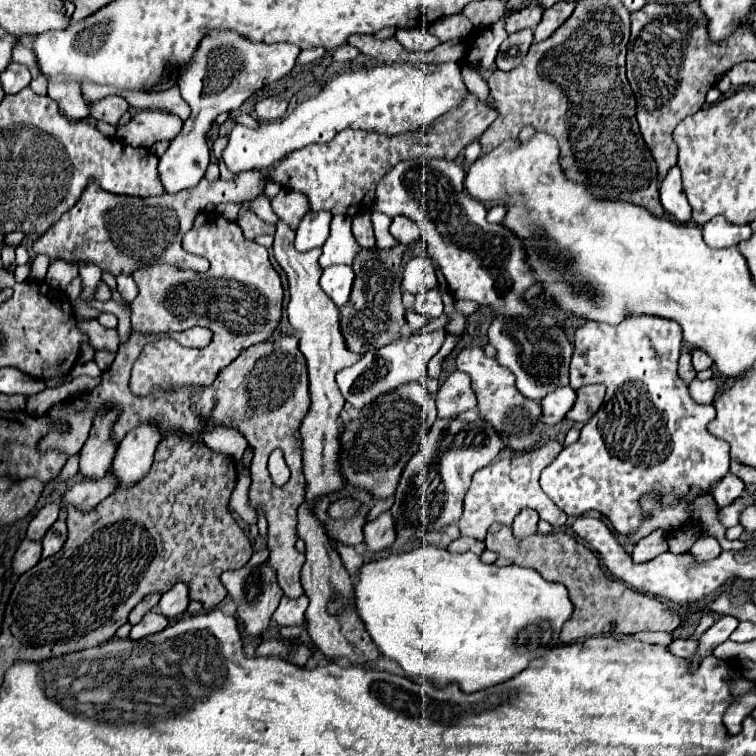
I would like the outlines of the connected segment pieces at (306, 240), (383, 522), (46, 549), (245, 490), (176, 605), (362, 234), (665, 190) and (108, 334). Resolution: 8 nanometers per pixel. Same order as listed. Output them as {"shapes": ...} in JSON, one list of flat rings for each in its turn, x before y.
{"shapes":[[[309,211,297,227,295,249,297,251,309,251,315,247,323,247,325,239,329,237,331,217,333,215,329,215,329,211,319,211,319,213]],[[389,511,381,513,377,519,369,521,363,529,365,533,365,543,371,551,383,551,395,541,395,531,393,531,393,517]],[[61,515,53,523,53,527,47,531,47,535,43,537,43,559,55,555,57,551,61,551,65,539,67,539,67,525,65,525,65,517]],[[241,461,241,465,243,465,243,473,241,473,241,477,239,477,239,481,237,481,237,485,235,485,235,489,233,489,233,495,231,495,231,499,229,499,229,511,233,511,233,513,237,513,241,519,257,519,257,515,255,515,255,511,249,507,249,487,251,487,251,471,249,471,249,465,245,465,243,461]],[[177,583,167,593,161,595,157,611,167,615,167,619,175,619,187,609,187,603,189,603,189,589,185,583]],[[366,211,352,218,352,233,359,245,373,249,376,245,375,235,370,219,370,212]],[[677,165,671,167,669,173,665,175,665,179,661,181,659,195,661,195,661,205,665,207,665,211,671,213,679,223,687,223,691,219,691,207,687,203,685,191,683,191,681,171]],[[79,321,79,325,87,333,95,349,105,349,113,353,119,349,119,335,115,329,105,329,99,325,99,321]]]}

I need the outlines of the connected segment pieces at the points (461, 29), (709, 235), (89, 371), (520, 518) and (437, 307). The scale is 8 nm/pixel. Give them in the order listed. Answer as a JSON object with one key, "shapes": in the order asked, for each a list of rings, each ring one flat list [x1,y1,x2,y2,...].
{"shapes":[[[461,13,453,15,453,17,445,17,439,23,435,23,429,33,439,37,441,41,449,41,449,39,461,39,467,37,467,33,473,29,471,21,467,17,463,17]],[[715,217,713,221,703,225,703,239,713,249,723,249,723,247,739,245,741,241,749,239,751,233,753,231,751,231,749,225,731,225,723,217]],[[89,361,89,363,85,363,85,365,81,365,81,363,77,363,75,367,73,367,73,371,71,371,71,377,79,377,79,375,89,375,89,377,99,377,101,375,101,371,99,371,99,367,93,363,93,361]],[[523,509,513,521,513,535,515,537,529,537,537,531,539,515,533,509]],[[431,289,431,291,427,291,427,293,417,295,417,299,415,299,415,303,413,303,413,309,420,315,423,315,423,317,427,317,427,319,435,319,442,315,444,305,439,291]]]}

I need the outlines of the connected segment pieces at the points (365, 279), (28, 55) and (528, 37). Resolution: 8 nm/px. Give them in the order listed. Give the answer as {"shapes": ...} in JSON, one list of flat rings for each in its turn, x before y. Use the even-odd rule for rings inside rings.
{"shapes":[[[391,247,381,251,363,251,353,261,355,281,351,289,351,299,341,307,341,333,345,345,353,353,367,353,369,349,379,349,401,337,401,327,405,323,405,307,401,303,401,255,403,247]],[[18,44,12,53,12,61,17,61,23,65,29,67,29,71,33,73,33,77,41,75,41,71,37,69,37,59,35,59,35,53,31,49,27,49,23,44]],[[521,29,517,33,511,33,499,47,495,67,499,71,509,71,509,69,517,67,523,61,523,57,527,55,531,43,533,43,533,31,531,29]]]}

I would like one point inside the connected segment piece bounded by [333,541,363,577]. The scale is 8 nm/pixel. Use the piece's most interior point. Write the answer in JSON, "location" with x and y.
{"location":[351,559]}

